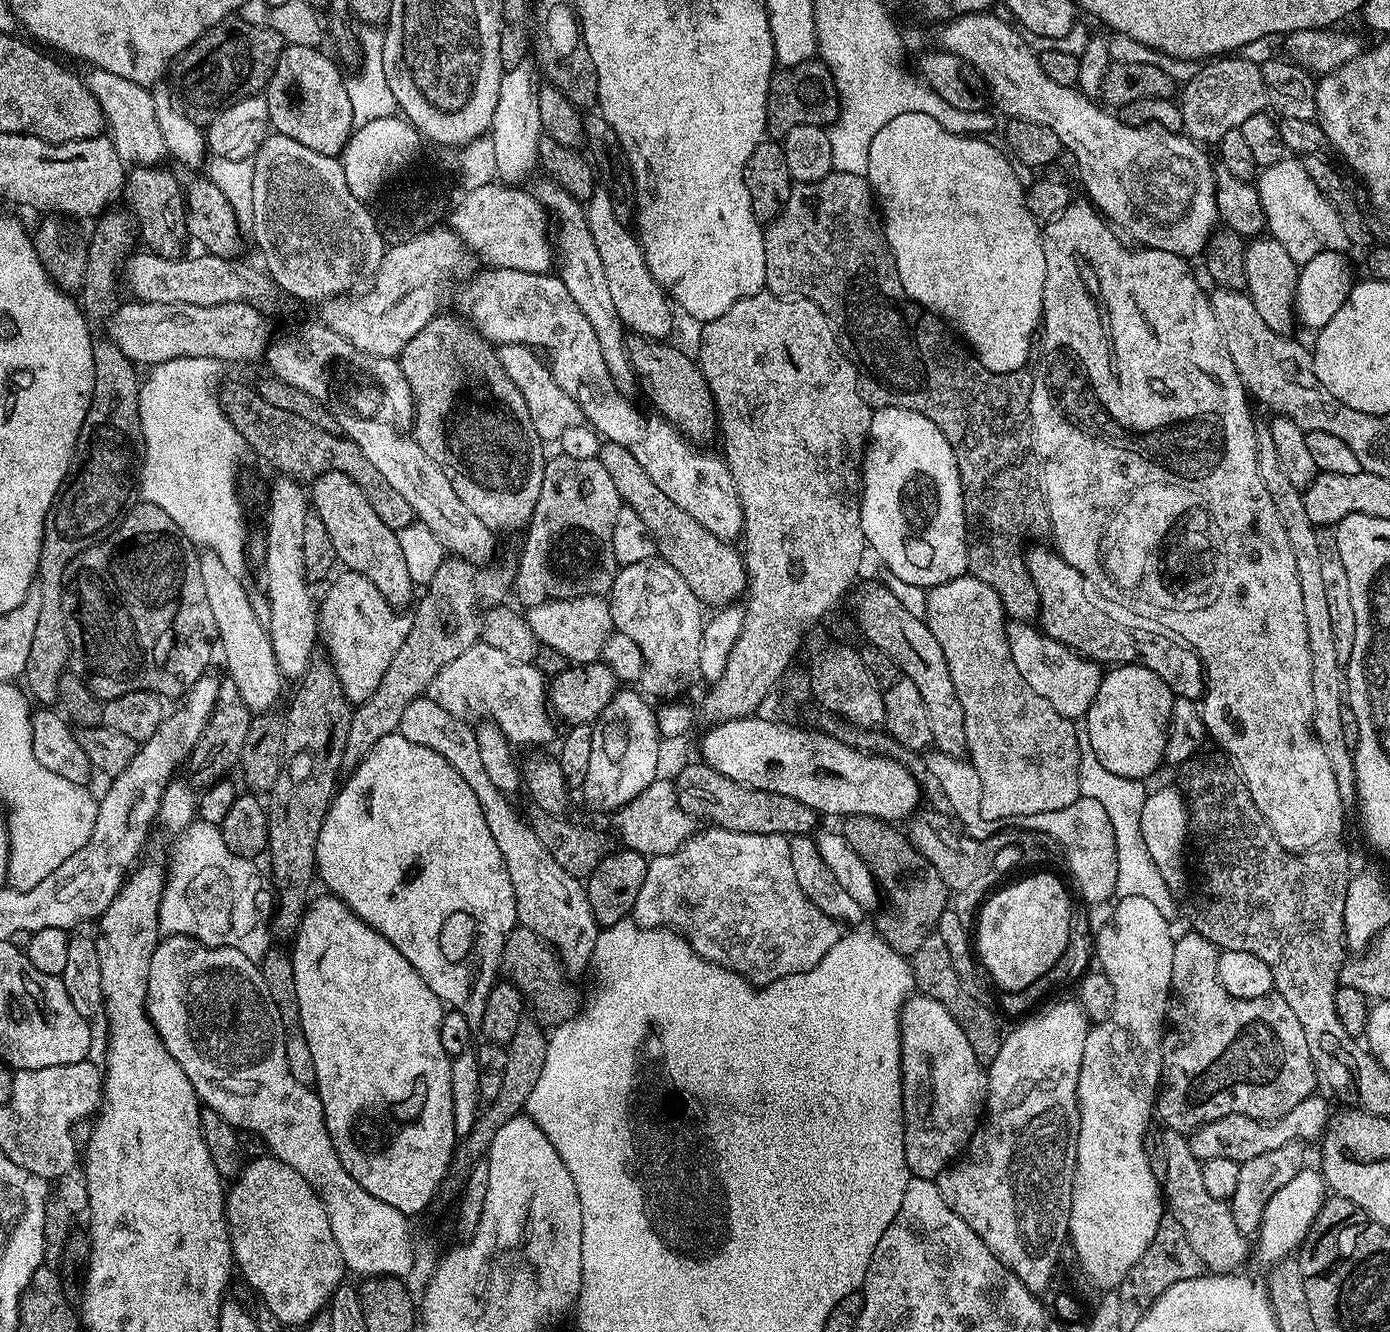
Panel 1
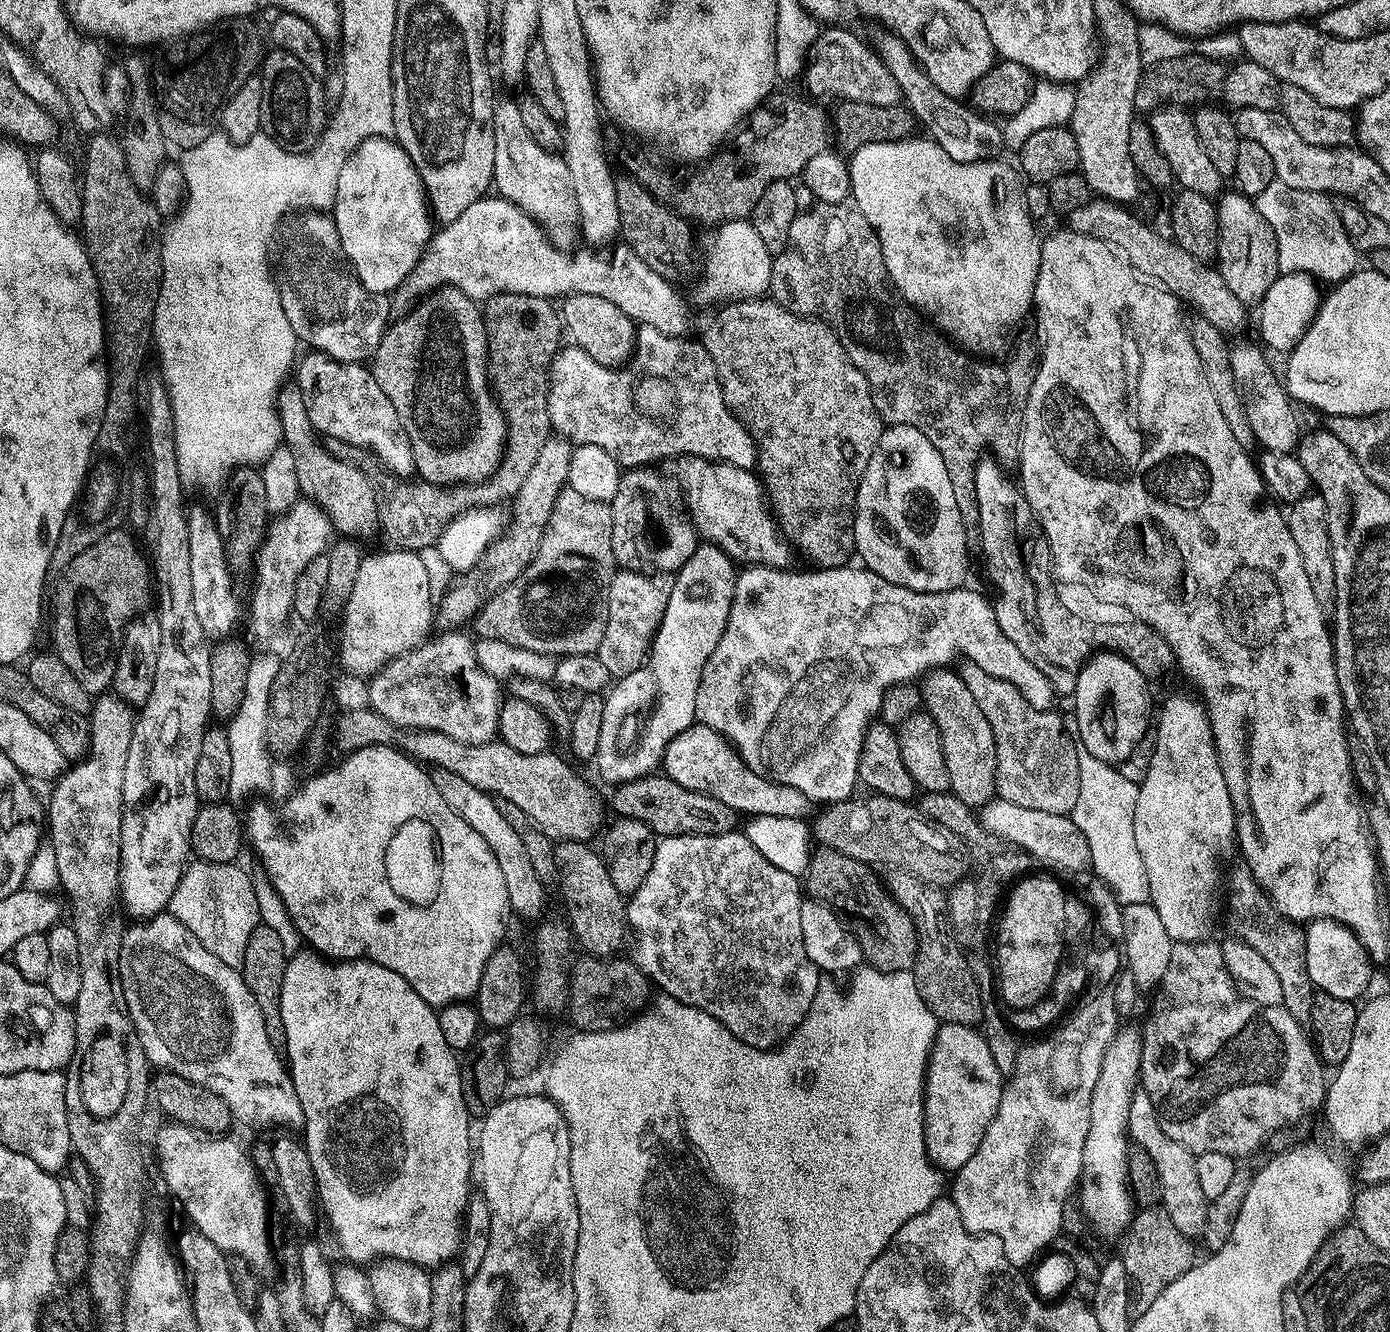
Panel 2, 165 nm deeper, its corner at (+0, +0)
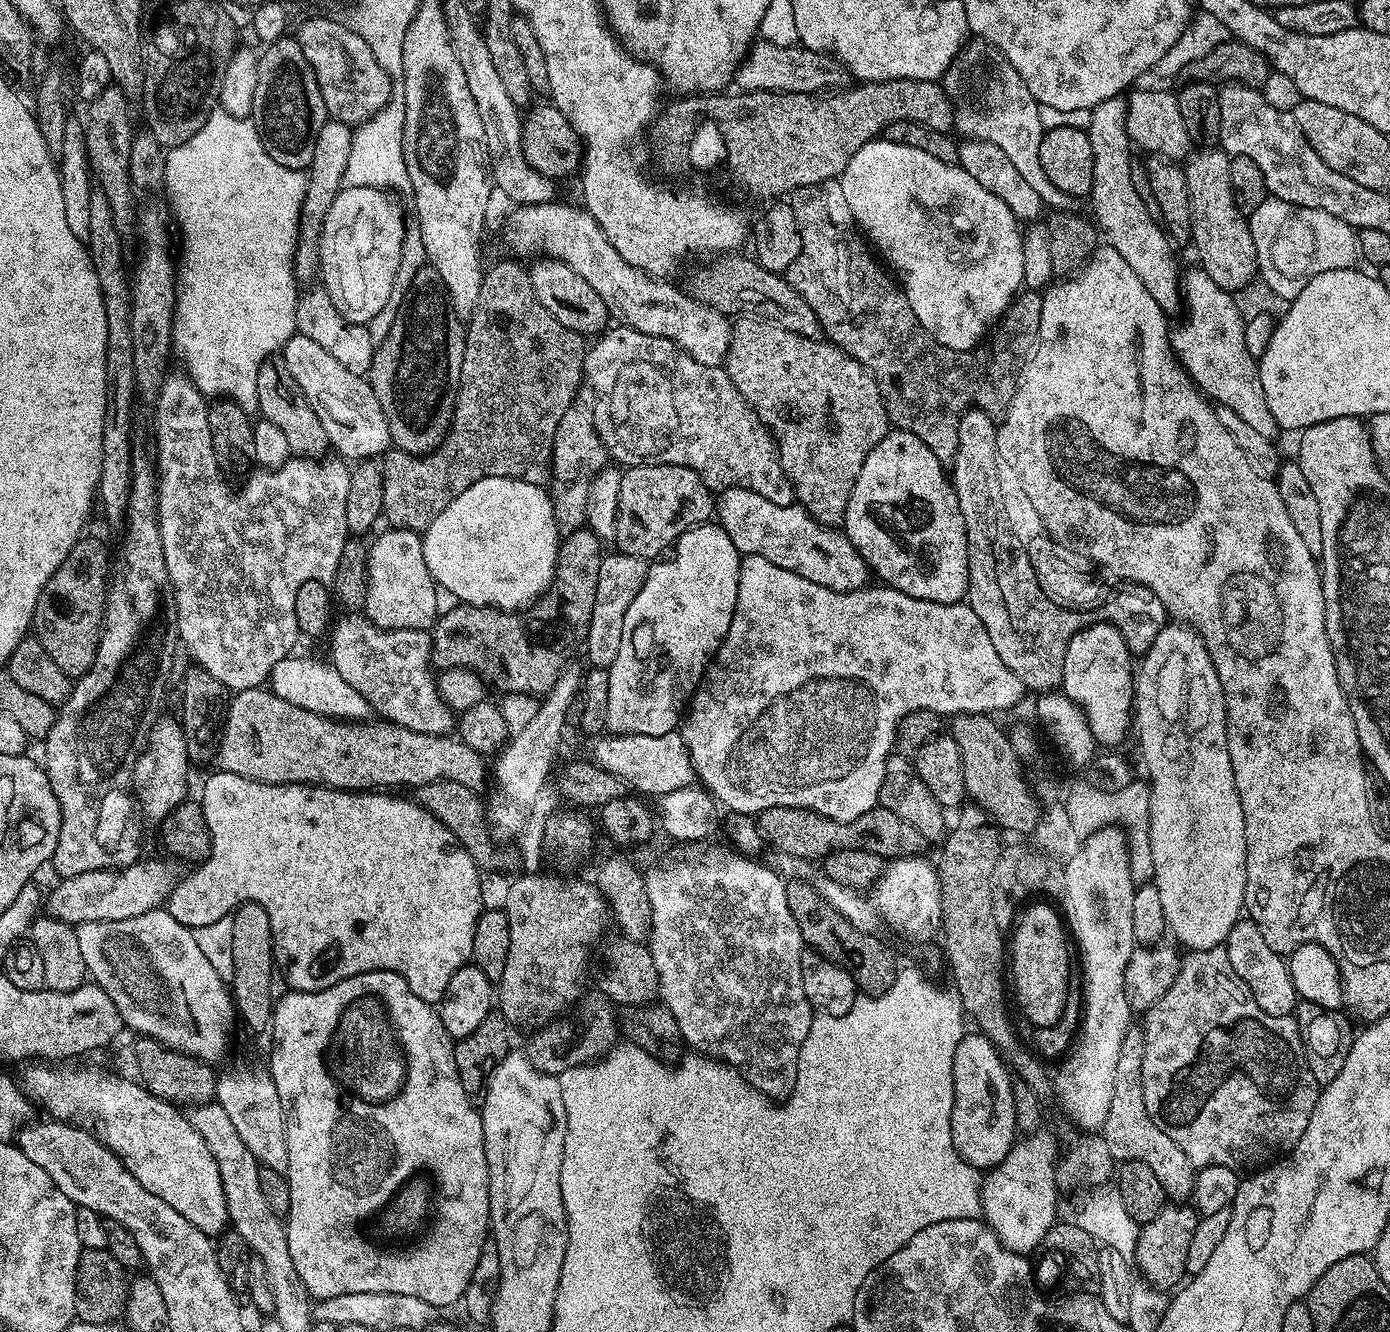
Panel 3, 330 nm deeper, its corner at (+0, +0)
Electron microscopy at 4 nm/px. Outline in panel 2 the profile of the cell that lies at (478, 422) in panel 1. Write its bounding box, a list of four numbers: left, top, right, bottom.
[370,288,508,486]

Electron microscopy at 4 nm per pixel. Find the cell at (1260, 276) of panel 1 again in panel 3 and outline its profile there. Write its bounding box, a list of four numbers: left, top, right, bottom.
[1182,146,1258,294]

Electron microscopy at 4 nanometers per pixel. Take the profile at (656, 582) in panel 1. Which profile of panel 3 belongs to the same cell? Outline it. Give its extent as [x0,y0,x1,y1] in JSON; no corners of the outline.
[586,550,649,669]

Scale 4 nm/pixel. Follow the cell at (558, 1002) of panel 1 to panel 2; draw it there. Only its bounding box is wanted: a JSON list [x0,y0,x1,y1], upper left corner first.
[567,954,650,1032]

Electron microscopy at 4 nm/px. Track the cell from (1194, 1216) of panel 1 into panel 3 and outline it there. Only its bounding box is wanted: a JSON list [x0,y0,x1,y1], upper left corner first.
[1102,1026,1197,1202]

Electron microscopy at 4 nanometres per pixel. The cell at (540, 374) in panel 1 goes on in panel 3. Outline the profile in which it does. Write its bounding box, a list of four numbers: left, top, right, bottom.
[584,326,796,506]

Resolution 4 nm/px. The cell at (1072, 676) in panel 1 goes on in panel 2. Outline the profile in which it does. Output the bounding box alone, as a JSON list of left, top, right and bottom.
[696,566,1054,802]

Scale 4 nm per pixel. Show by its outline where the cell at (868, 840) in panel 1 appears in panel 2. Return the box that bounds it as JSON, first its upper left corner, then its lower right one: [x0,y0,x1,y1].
[802,846,920,972]

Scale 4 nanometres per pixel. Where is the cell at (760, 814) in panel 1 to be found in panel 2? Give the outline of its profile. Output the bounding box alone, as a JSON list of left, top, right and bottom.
[612,774,738,837]

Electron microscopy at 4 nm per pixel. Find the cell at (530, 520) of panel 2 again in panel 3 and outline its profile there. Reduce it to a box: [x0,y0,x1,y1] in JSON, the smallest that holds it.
[550,403,610,530]

